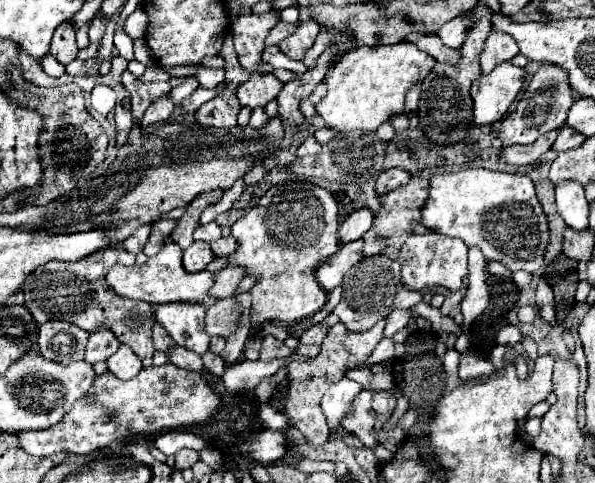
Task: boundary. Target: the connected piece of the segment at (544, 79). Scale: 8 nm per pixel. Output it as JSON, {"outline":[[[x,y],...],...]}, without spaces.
{"outline":[[[544,64],[534,78],[530,80],[528,88],[522,94],[522,100],[518,102],[516,110],[502,120],[498,138],[504,146],[514,146],[514,144],[530,144],[534,142],[538,136],[550,132],[550,130],[558,130],[566,124],[566,114],[572,106],[572,88],[568,84],[568,74],[564,70],[560,70],[554,64]]]}

